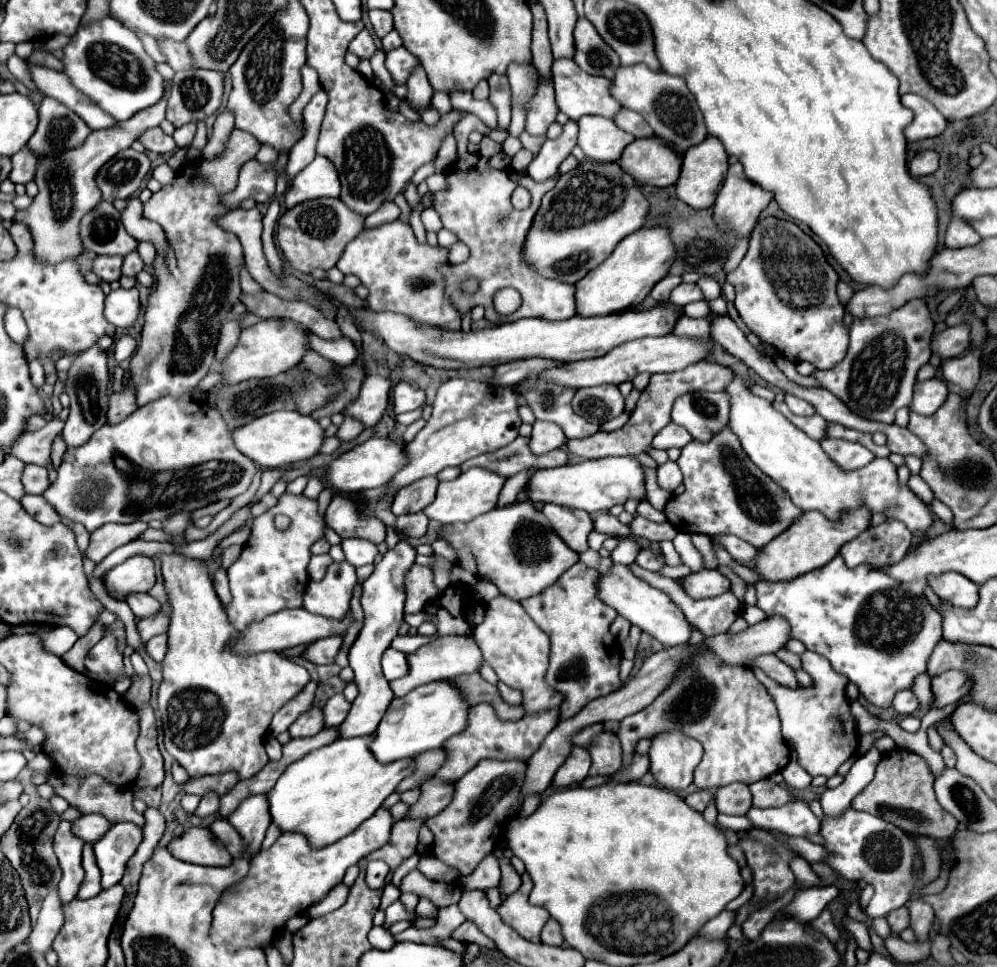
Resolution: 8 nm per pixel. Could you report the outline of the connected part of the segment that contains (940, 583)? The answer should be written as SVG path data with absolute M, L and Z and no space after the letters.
M956 571L928 577L928 585L940 599L956 607L974 607L978 601L978 585Z

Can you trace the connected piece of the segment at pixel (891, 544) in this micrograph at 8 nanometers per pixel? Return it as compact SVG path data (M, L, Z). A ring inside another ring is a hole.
M884 521L860 533L856 539L848 541L840 549L840 555L844 557L846 565L852 569L858 565L870 565L880 569L898 563L910 547L912 533L908 533L908 545L906 545L906 525L896 523L902 521Z

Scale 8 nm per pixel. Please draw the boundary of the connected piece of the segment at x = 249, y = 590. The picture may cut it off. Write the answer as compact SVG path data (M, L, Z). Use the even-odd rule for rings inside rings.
M294 493L280 495L272 509L252 521L252 531L240 559L228 569L232 601L224 607L224 611L236 629L244 629L248 621L260 621L260 617L282 609L302 607L302 595L310 581L306 571L312 557L310 547L324 537L324 529L326 523L318 513L318 501ZM280 513L292 519L292 525L286 531L278 531L274 527L274 517Z

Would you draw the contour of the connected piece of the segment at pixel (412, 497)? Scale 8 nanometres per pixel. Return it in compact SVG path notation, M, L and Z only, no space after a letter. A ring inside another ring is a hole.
M426 477L420 481L414 481L400 489L400 493L394 495L392 501L392 513L406 515L406 513L420 513L424 507L428 507L436 495L436 477Z

